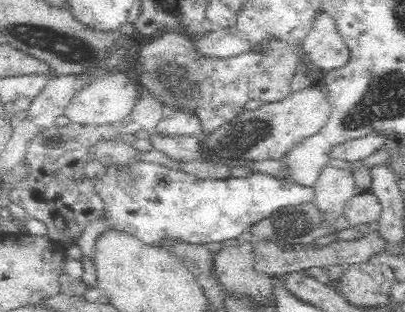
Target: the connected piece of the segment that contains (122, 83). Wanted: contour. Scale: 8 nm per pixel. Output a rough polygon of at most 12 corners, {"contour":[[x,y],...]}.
{"contour":[[123,72],[102,73],[64,110],[77,124],[127,118],[141,84]]}

